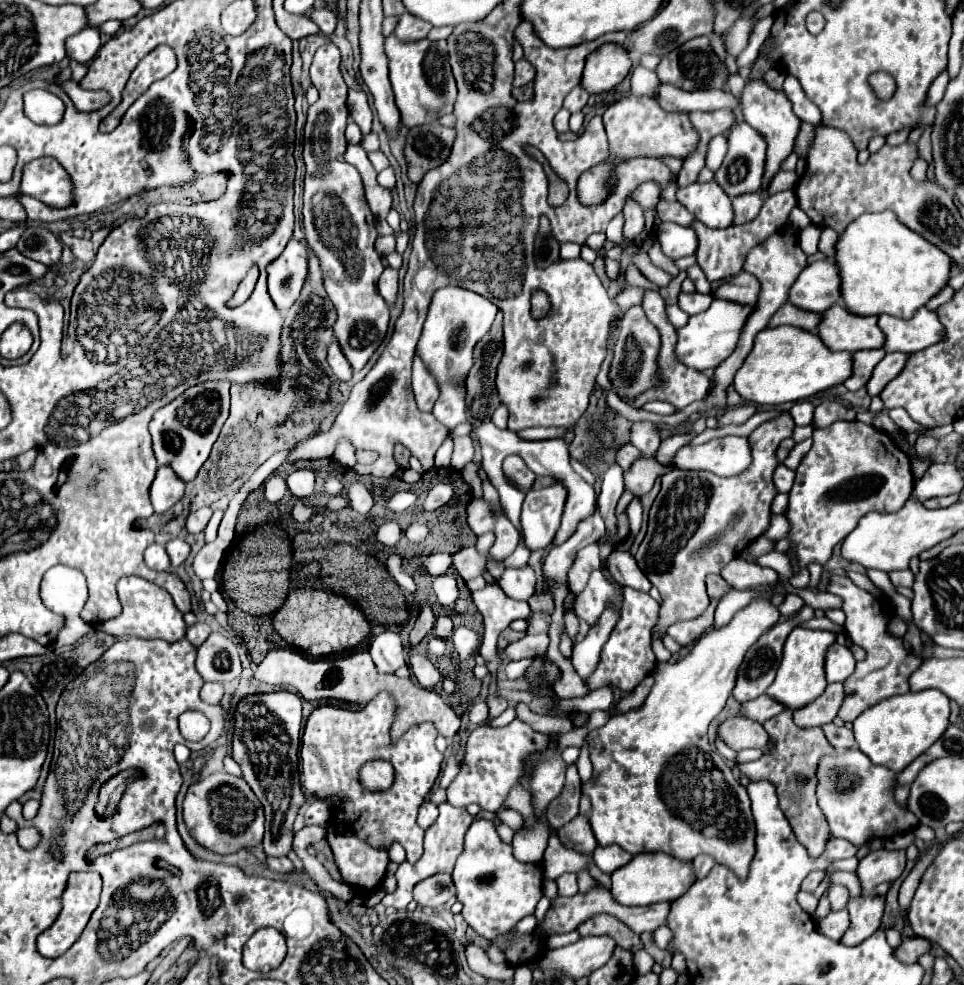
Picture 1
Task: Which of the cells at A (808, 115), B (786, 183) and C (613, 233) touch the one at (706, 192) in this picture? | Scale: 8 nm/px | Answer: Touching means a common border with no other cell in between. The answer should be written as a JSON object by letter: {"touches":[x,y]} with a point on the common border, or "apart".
{"A":"apart","B":"apart","C":"apart"}

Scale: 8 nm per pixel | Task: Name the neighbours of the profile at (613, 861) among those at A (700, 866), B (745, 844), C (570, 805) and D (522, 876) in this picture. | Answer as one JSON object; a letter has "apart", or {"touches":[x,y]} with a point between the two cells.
{"A":"apart","B":{"touches":[619,846]},"C":"apart","D":"apart"}

